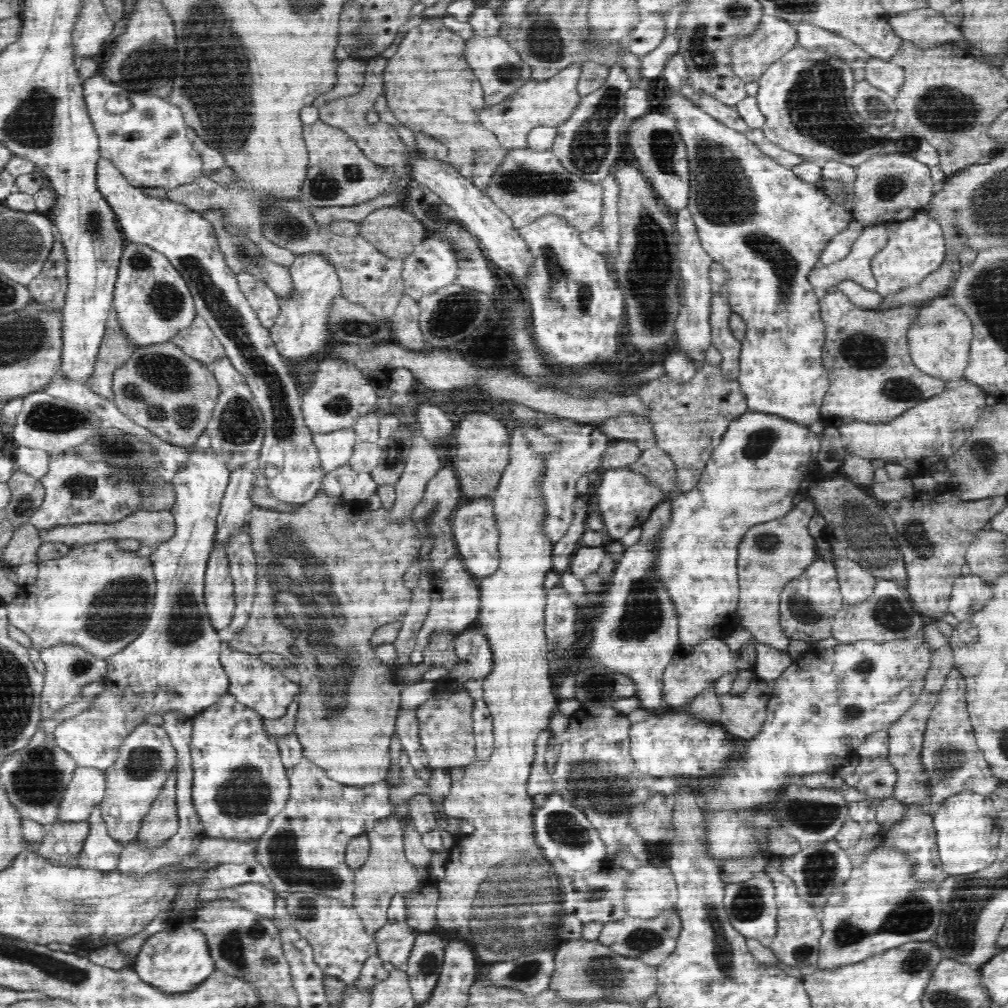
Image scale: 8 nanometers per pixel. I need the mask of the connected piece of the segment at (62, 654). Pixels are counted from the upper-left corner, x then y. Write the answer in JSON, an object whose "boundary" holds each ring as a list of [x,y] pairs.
{"boundary":[[[58,644],[44,648],[40,653],[40,660],[46,665],[44,684],[41,692],[42,720],[54,718],[62,708],[74,701],[85,700],[82,688],[90,682],[100,681],[107,673],[105,659],[90,654],[85,648],[77,644]]]}

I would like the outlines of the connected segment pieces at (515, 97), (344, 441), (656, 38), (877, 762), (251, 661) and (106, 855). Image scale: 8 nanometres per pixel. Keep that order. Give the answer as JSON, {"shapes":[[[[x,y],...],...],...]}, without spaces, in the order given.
{"shapes":[[[[582,63],[570,64],[568,68],[558,72],[558,76],[550,78],[548,82],[546,80],[527,82],[518,92],[514,92],[508,100],[500,102],[500,104],[486,105],[481,111],[482,114],[478,114],[481,123],[486,130],[497,136],[504,148],[528,148],[526,138],[532,128],[540,125],[558,128],[560,124],[564,124],[572,116],[574,108],[578,106],[578,102],[581,100],[581,97],[578,96],[578,90],[576,90],[581,68]]],[[[351,427],[327,434],[313,434],[313,442],[319,452],[321,467],[327,473],[348,464],[358,441],[356,432]]],[[[658,12],[654,14],[646,14],[642,18],[642,22],[632,30],[632,42],[628,44],[632,54],[636,54],[642,59],[648,52],[652,52],[664,39],[666,35],[666,24],[664,18],[658,16]]],[[[858,757],[859,762],[854,774],[854,788],[871,796],[873,800],[892,798],[891,794],[898,782],[896,771],[888,757]]],[[[222,647],[219,656],[220,664],[229,676],[227,692],[248,708],[254,709],[264,719],[277,719],[285,716],[287,708],[300,692],[299,683],[284,677],[281,668],[266,664],[259,655],[238,652],[230,647]]],[[[99,807],[94,808],[87,821],[90,823],[90,832],[78,858],[78,866],[102,872],[116,871],[124,846],[109,836]]]]}

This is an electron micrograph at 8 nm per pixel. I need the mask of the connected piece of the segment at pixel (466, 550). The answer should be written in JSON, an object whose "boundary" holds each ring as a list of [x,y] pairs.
{"boundary":[[[493,496],[472,498],[458,508],[453,517],[453,537],[466,571],[478,582],[484,579],[484,576],[493,576],[498,571],[500,535],[498,535],[496,517],[494,517]]]}

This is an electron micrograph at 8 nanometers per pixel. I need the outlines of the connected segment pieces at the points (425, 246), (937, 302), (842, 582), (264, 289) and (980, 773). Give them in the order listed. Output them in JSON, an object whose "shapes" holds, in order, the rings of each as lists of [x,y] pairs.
{"shapes":[[[[428,234],[421,243],[414,247],[412,254],[403,260],[403,295],[412,297],[418,302],[422,296],[432,294],[436,289],[454,283],[457,276],[458,261],[456,261],[456,251],[452,249],[452,245],[442,236]]],[[[948,295],[936,297],[934,301],[919,306],[919,318],[908,332],[908,348],[914,365],[929,374],[941,378],[945,382],[962,380],[968,367],[970,356],[970,340],[972,340],[972,324],[968,316],[948,302]]],[[[834,558],[839,589],[846,604],[861,603],[873,595],[877,579],[854,560]]],[[[239,272],[236,280],[247,302],[256,312],[262,326],[268,330],[274,327],[280,312],[279,297],[266,284],[266,281],[256,279],[249,272]]],[[[955,668],[950,670],[926,724],[921,765],[930,778],[932,801],[938,805],[962,791],[988,796],[998,786],[998,778],[990,776],[990,766],[982,758],[982,751],[978,748],[969,721],[966,690],[965,678]]]]}

